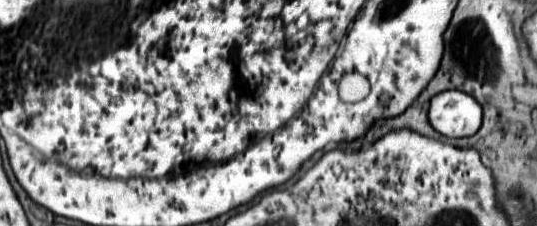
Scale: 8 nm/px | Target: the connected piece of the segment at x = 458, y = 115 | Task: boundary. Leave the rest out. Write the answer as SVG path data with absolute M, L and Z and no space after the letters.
M442 91L432 97L428 119L440 135L470 137L480 129L482 107L468 93Z

